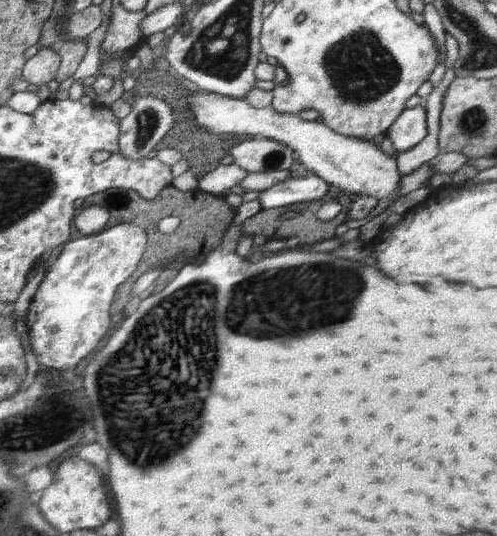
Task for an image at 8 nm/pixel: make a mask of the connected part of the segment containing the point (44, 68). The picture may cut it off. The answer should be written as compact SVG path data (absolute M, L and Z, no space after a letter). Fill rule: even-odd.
M41 48L33 57L27 59L22 78L25 78L28 84L47 84L56 78L61 60L60 53L54 49Z

